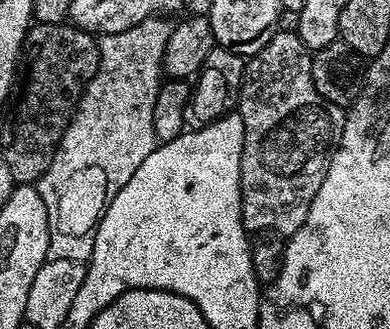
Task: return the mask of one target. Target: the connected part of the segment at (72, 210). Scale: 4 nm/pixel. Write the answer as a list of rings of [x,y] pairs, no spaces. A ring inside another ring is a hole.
[[[154,16],[127,28],[127,32],[100,35],[99,68],[87,84],[77,110],[63,132],[61,147],[51,160],[51,168],[47,168],[45,175],[35,184],[43,196],[49,217],[49,258],[88,263],[103,212],[109,202],[115,200],[119,188],[123,188],[123,184],[135,176],[135,168],[139,168],[139,164],[143,164],[143,160],[147,160],[147,156],[151,156],[151,152],[158,146],[153,117],[155,96],[163,81],[167,40],[173,31],[169,21],[168,17]]]

